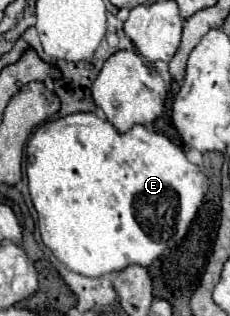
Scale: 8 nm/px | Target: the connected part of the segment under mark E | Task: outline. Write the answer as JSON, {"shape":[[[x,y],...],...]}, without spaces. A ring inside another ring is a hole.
{"shape":[[[75,113],[75,115],[67,115],[65,119],[57,119],[51,123],[41,125],[29,139],[27,143],[27,179],[29,179],[29,193],[31,193],[31,201],[37,209],[39,215],[39,231],[41,231],[41,239],[45,243],[45,247],[71,271],[81,273],[85,277],[97,277],[97,275],[107,275],[107,273],[117,273],[123,271],[129,265],[141,265],[141,267],[149,267],[157,257],[161,257],[161,253],[169,247],[171,241],[179,241],[185,237],[191,221],[195,219],[197,209],[203,203],[203,173],[197,165],[193,165],[181,147],[177,147],[171,139],[167,139],[161,133],[155,131],[147,131],[147,127],[143,125],[135,125],[131,131],[127,131],[125,135],[121,135],[119,131],[115,131],[115,127],[105,121],[99,119],[93,113]]]}

